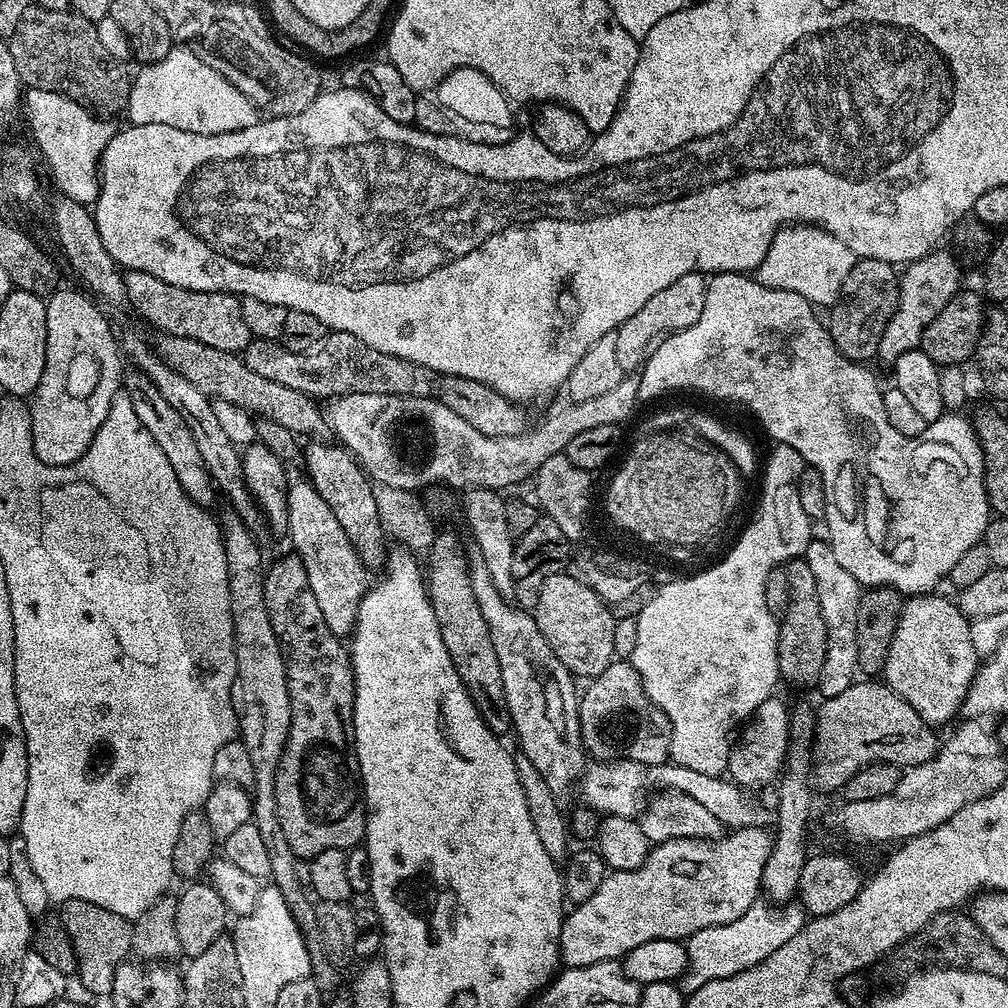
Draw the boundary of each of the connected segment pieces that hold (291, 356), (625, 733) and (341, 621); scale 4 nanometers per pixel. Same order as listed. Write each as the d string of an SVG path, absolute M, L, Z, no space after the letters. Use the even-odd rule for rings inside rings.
M329 331L310 350L295 352L279 340L249 340L242 353L244 365L270 382L282 382L313 398L337 398L350 394L429 396L434 392L434 376L427 368L394 354L382 354L366 346L354 334Z
M612 661L602 674L587 684L588 688L585 692L583 689L579 699L580 736L595 759L627 759L647 766L667 763L671 755L671 725L663 722L659 711L645 712L651 709L652 703L642 686L641 675L631 661Z
M307 478L293 479L288 485L288 527L287 535L292 535L295 555L306 566L310 590L314 590L314 602L322 610L326 626L338 637L344 638L355 629L356 616L360 613L360 603L364 600L366 569L361 564L346 530L334 518L334 510L326 506L322 494L314 490Z

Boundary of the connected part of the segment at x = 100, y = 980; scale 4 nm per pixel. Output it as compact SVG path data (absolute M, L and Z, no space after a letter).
M66 900L59 905L58 923L66 930L76 954L78 977L88 992L96 996L111 997L114 974L118 966L129 959L132 952L132 926L129 917L114 914L94 902Z

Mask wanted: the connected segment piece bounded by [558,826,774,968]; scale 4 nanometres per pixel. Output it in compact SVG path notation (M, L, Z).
M758 827L737 828L719 839L680 837L662 841L649 851L642 866L621 872L609 871L596 893L586 898L586 902L575 905L569 916L567 913L563 917L558 933L563 963L569 968L581 968L607 960L616 962L634 950L634 946L642 946L642 942L683 941L687 937L704 934L707 928L720 930L726 922L742 918L742 914L746 914L761 895L762 870L766 866L766 858L770 858L774 841L769 830Z

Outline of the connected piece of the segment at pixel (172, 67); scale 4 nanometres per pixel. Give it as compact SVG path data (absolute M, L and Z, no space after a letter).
M173 46L160 63L146 64L139 70L131 81L126 107L132 124L161 124L213 136L242 130L258 119L258 109L252 100L218 70L205 68L204 59L191 47Z

